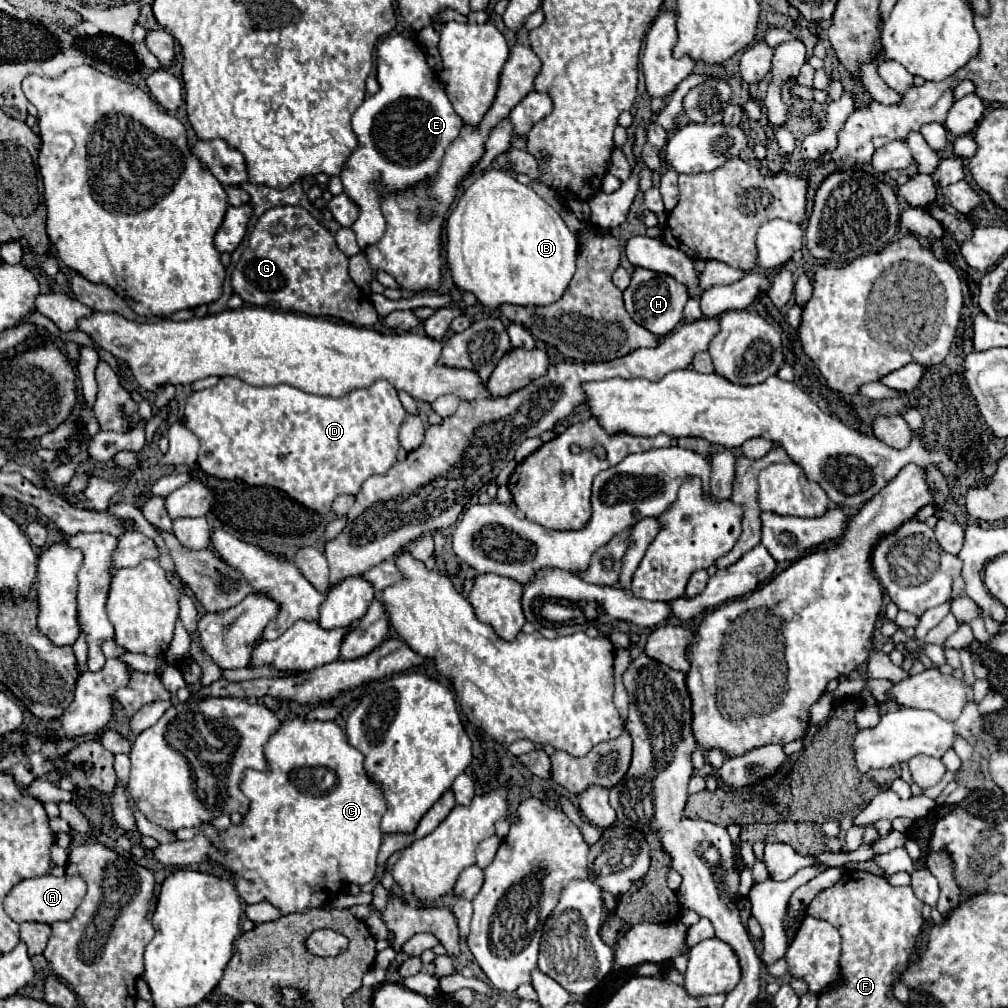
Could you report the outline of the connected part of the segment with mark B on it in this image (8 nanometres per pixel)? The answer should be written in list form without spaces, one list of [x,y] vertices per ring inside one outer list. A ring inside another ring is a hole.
[[[487,169],[477,175],[471,185],[459,197],[453,213],[447,219],[447,267],[453,283],[461,291],[469,291],[483,307],[499,309],[501,305],[517,307],[543,307],[559,301],[575,273],[577,239],[559,217],[559,213],[547,205],[531,187],[521,185],[511,173],[501,169]]]

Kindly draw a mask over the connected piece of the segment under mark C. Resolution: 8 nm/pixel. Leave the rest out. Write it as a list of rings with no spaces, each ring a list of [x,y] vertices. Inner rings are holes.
[[[287,717],[281,721],[279,729],[269,737],[269,741],[265,743],[263,747],[263,755],[265,755],[265,761],[267,761],[267,769],[265,771],[253,771],[253,769],[247,769],[245,775],[243,775],[243,781],[241,781],[241,791],[245,793],[245,797],[249,797],[249,809],[247,813],[243,815],[241,823],[239,825],[229,825],[229,829],[225,831],[219,831],[219,845],[215,845],[209,837],[205,835],[195,835],[191,841],[173,841],[173,843],[159,843],[155,849],[145,849],[143,845],[133,845],[130,849],[130,854],[133,859],[139,860],[147,853],[151,853],[153,859],[161,861],[163,865],[177,865],[177,867],[185,867],[185,865],[195,865],[195,863],[201,863],[205,859],[211,859],[215,861],[217,865],[225,867],[231,871],[233,875],[233,881],[235,881],[235,889],[239,893],[239,897],[247,903],[247,905],[253,905],[253,903],[271,903],[273,907],[277,907],[283,915],[289,915],[289,913],[303,913],[307,909],[319,909],[323,907],[325,903],[333,901],[339,893],[343,893],[351,883],[355,885],[365,885],[373,879],[375,871],[377,871],[377,851],[379,851],[379,845],[381,845],[381,817],[385,815],[385,801],[383,801],[383,795],[381,795],[381,789],[377,783],[371,783],[371,779],[365,775],[363,771],[363,755],[351,747],[347,743],[347,737],[345,733],[333,723],[333,721],[305,721],[301,717]]]

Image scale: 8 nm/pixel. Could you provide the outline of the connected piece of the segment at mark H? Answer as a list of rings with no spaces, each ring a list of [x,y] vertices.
[[[639,267],[631,277],[631,285],[623,291],[623,299],[625,299],[627,313],[637,325],[645,327],[657,337],[665,337],[677,327],[677,323],[681,323],[683,307],[689,301],[689,295],[687,289],[681,283],[677,283],[673,277]]]

